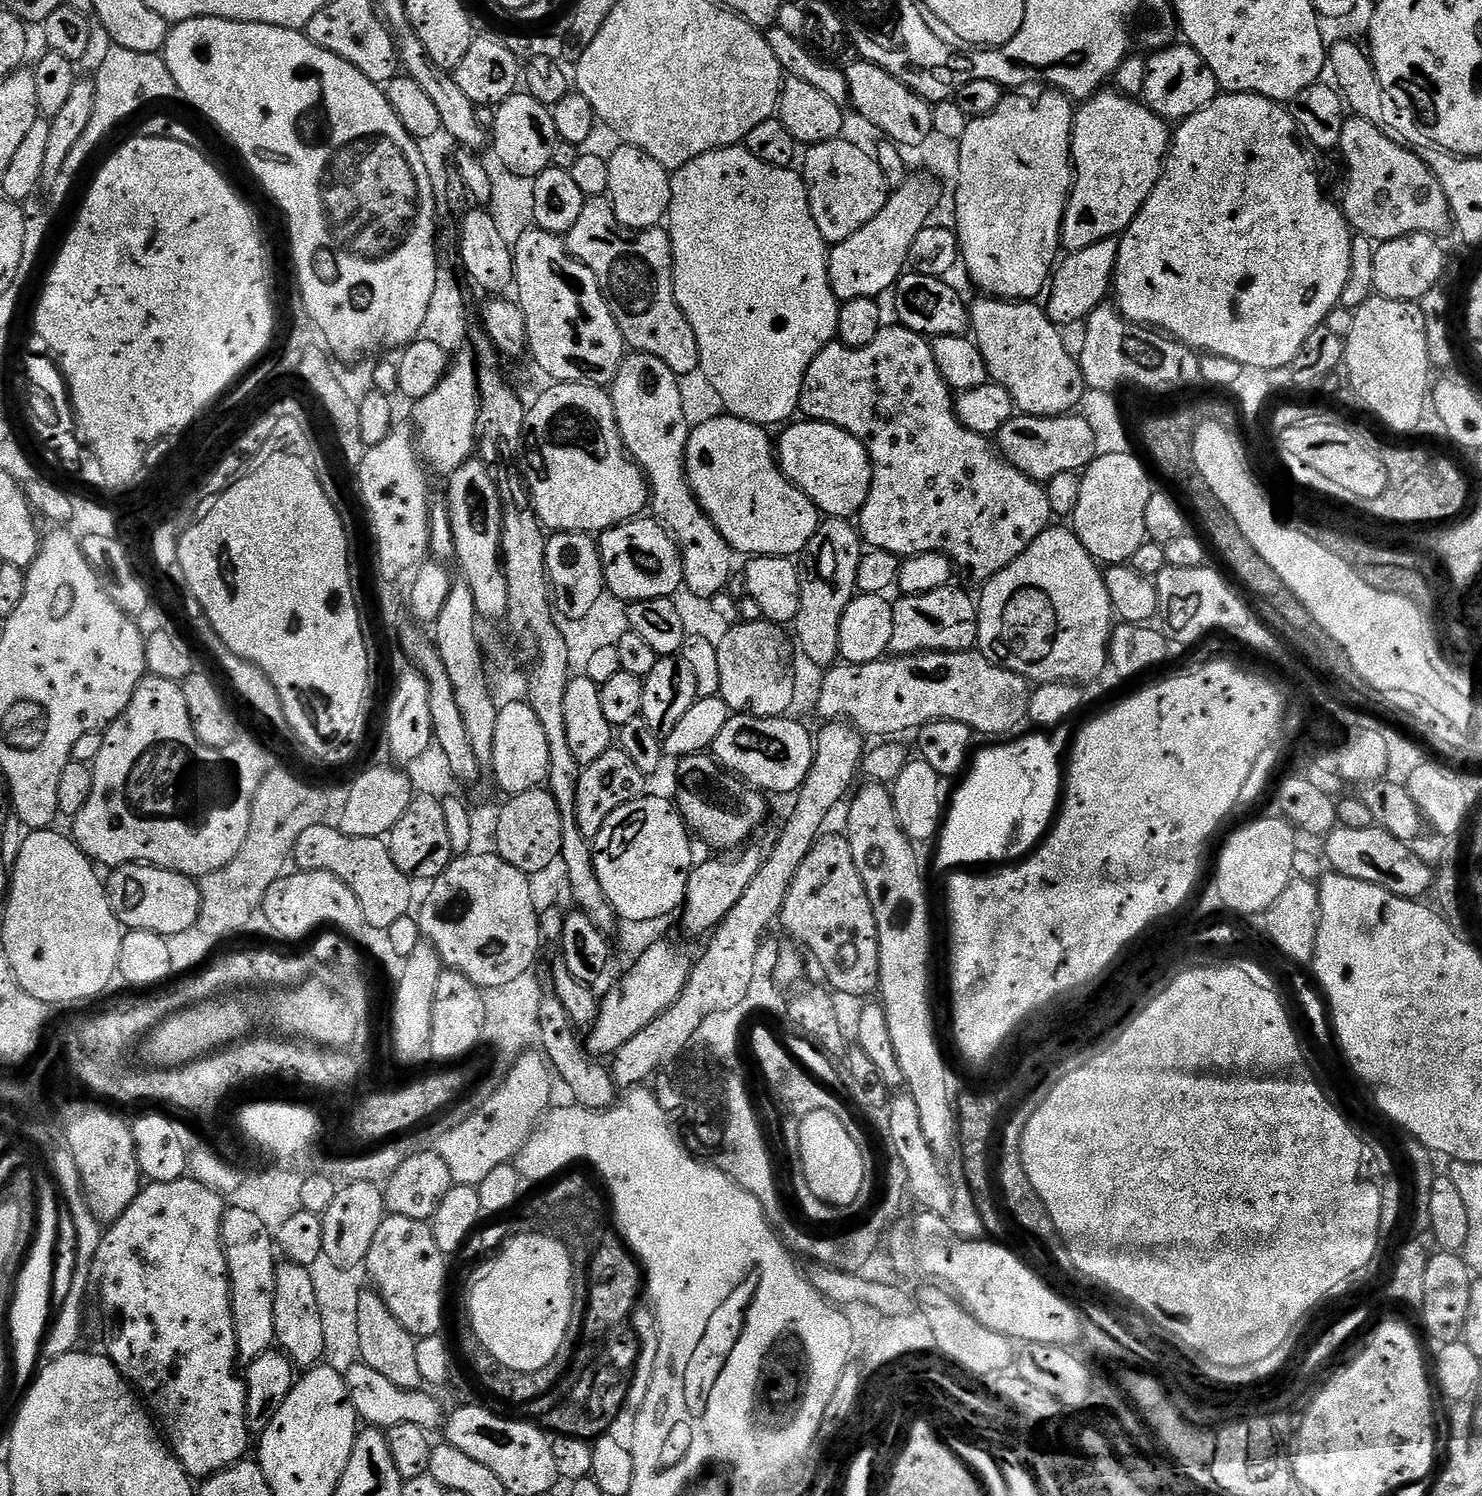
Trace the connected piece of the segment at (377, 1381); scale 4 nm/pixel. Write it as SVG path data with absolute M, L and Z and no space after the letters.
M357 1362L346 1370L348 1393L352 1405L356 1407L356 1415L365 1425L381 1430L390 1430L399 1424L413 1424L429 1430L443 1429L446 1423L446 1408L439 1404L430 1393L420 1388L403 1388L390 1382L383 1374L378 1374L370 1365Z

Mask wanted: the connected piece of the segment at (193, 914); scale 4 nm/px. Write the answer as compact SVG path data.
M143 862L117 864L109 872L112 873L106 876L108 897L114 914L125 929L157 932L159 936L171 938L182 934L182 930L188 930L197 921L200 886L193 877Z

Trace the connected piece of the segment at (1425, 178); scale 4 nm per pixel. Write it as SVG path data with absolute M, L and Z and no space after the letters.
M1361 116L1345 119L1338 148L1344 151L1348 163L1348 189L1344 192L1342 211L1359 235L1383 242L1416 232L1440 234L1444 227L1449 227L1446 194L1413 149L1395 144L1377 125Z

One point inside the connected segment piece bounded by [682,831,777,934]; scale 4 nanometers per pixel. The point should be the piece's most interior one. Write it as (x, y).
(713, 889)

